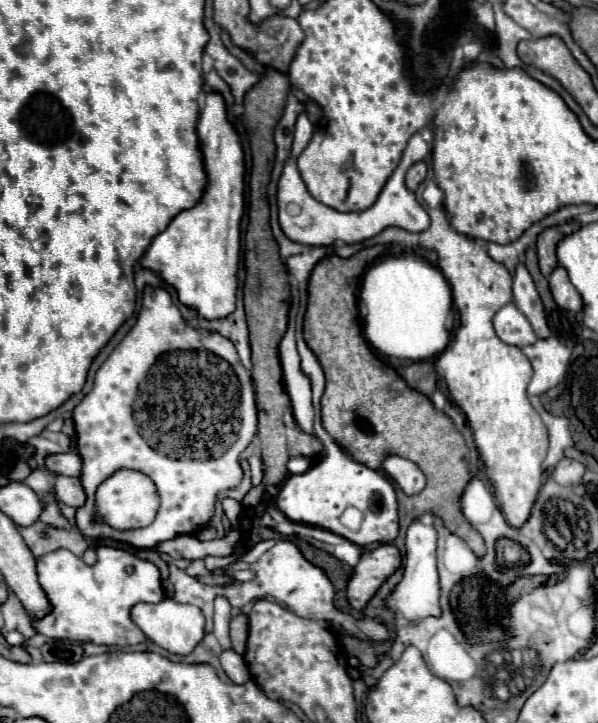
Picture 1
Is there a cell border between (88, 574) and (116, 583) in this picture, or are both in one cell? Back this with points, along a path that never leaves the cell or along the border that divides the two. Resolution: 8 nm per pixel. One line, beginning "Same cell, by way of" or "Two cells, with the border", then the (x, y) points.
Same cell, by way of (87, 575), (98, 595)

